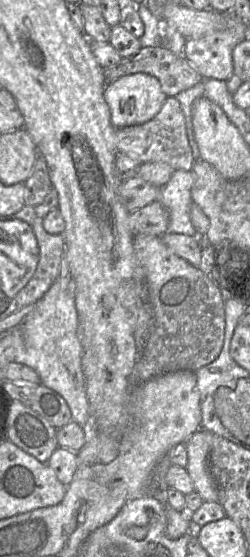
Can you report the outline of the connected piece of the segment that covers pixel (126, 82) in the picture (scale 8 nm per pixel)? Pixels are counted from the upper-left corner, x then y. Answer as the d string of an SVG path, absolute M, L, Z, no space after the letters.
M146 73L122 76L105 87L110 119L117 129L150 121L160 112L167 98L159 80Z

